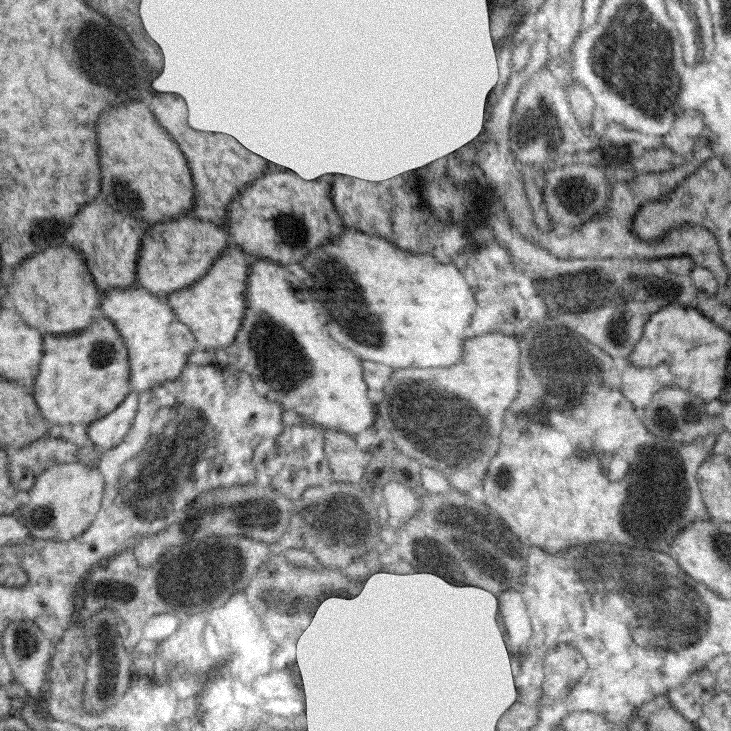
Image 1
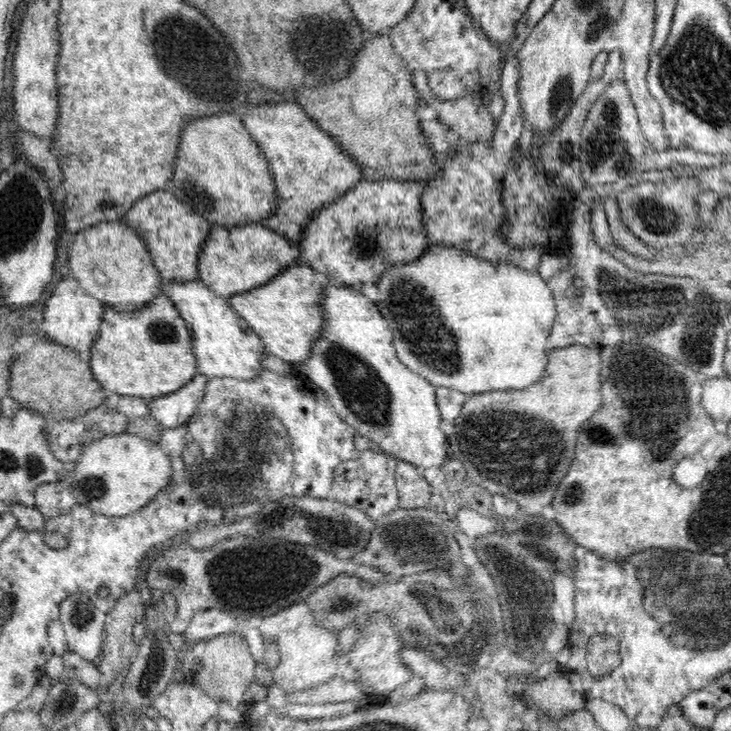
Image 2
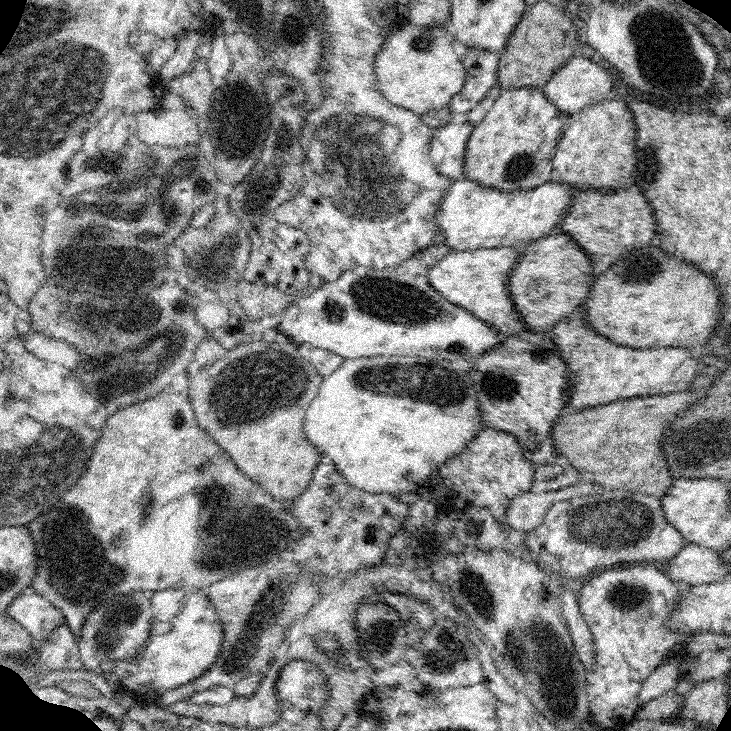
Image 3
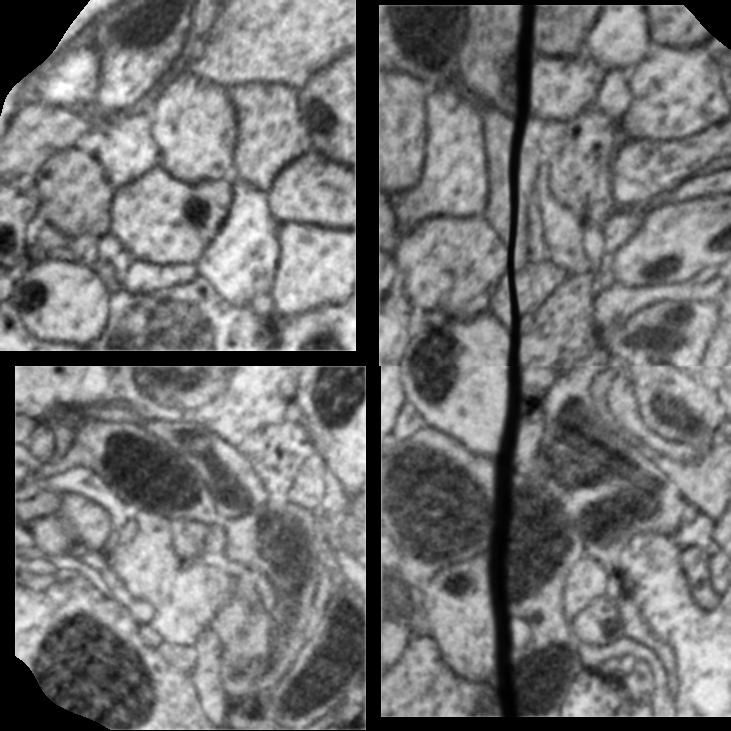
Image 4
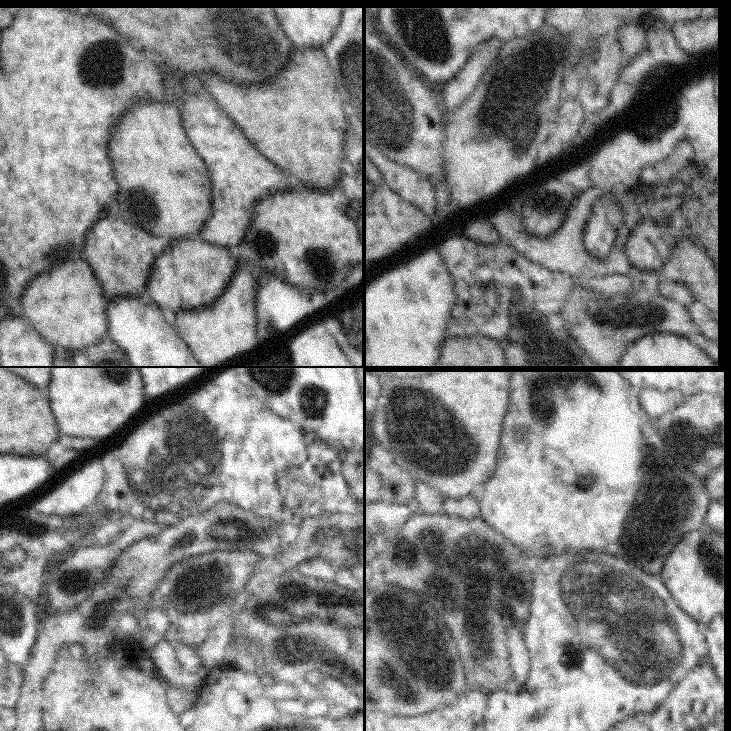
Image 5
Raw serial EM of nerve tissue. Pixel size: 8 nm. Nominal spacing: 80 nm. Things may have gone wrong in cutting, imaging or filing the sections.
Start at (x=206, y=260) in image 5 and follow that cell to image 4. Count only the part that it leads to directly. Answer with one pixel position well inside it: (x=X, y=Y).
(x=315, y=190)

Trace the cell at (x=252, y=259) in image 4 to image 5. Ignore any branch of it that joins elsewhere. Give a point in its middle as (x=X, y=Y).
(x=173, y=372)

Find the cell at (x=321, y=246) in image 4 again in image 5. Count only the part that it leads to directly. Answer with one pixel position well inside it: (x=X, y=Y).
(x=223, y=338)

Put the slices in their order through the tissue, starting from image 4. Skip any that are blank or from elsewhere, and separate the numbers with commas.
4, 2, 1, 3, 5

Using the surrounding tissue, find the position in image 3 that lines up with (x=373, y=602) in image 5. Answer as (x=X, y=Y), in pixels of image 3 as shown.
(x=156, y=253)

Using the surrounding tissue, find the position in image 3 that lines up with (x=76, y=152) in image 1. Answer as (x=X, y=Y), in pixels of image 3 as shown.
(x=696, y=251)

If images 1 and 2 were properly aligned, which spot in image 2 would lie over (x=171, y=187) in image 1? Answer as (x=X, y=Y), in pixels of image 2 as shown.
(x=238, y=188)

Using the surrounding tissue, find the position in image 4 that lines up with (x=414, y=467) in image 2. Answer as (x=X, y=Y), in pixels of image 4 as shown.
(x=329, y=466)

